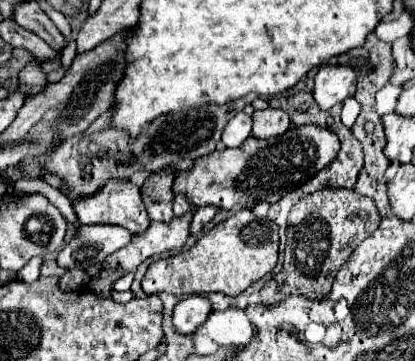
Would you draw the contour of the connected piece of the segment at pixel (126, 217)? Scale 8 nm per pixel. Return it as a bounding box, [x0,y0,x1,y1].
[75,180,149,234]

